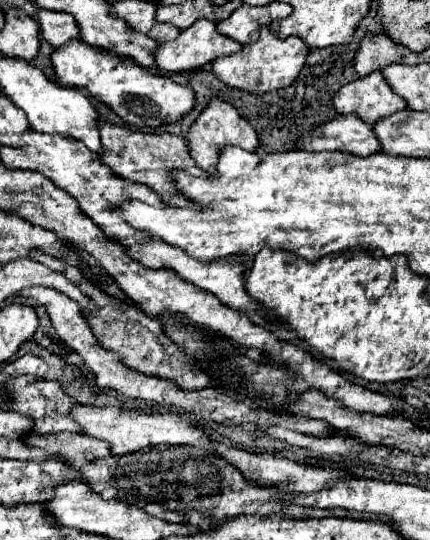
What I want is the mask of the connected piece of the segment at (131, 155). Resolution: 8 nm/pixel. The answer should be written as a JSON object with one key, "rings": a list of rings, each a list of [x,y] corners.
{"rings":[[[100,123],[100,133],[102,133],[102,145],[104,145],[104,155],[102,161],[120,177],[148,185],[154,189],[160,197],[164,197],[172,207],[188,207],[192,201],[188,201],[178,189],[176,189],[176,179],[172,175],[174,169],[180,171],[194,171],[196,163],[190,157],[190,149],[186,141],[178,135],[172,133],[140,133],[140,131],[130,131],[126,127],[118,127],[112,123]]]}

